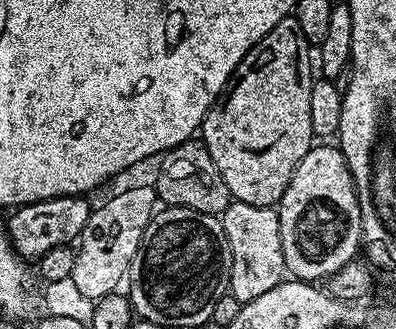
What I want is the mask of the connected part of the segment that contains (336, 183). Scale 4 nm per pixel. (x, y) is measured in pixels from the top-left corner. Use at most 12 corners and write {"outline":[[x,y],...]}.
{"outline":[[313,145],[278,204],[287,274],[327,281],[361,250],[339,146]]}

